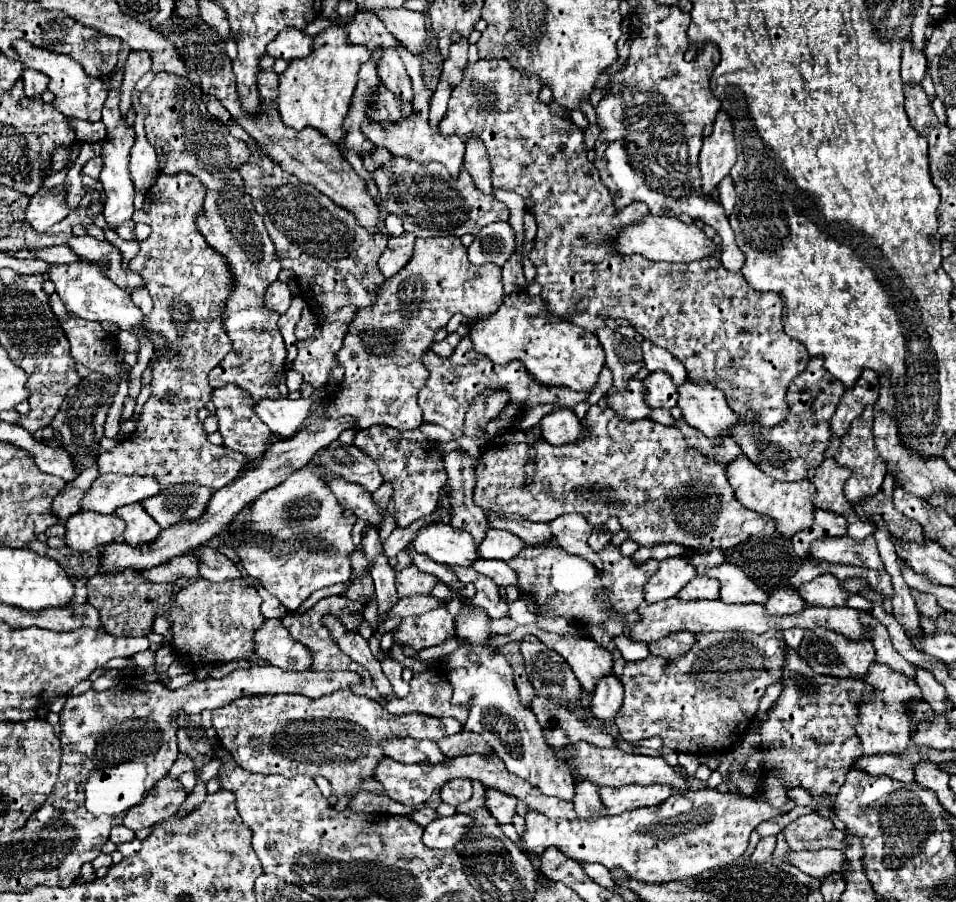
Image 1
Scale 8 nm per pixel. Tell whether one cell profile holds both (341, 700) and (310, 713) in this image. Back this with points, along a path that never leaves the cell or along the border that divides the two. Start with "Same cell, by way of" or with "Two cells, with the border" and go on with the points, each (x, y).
Same cell, by way of (324, 703)

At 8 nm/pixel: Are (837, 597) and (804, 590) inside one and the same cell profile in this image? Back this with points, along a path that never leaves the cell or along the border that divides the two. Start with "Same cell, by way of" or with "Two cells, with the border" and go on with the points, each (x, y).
Same cell, by way of (822, 592)

